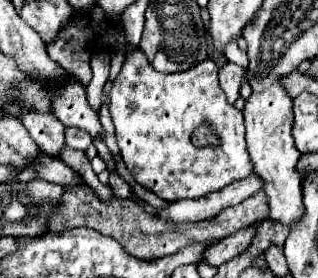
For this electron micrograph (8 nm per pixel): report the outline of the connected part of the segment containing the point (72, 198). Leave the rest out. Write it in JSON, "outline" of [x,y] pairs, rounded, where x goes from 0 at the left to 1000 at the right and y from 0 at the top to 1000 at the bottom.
{"outline":[[[274,665],[204,680],[186,737],[192,745],[154,788],[160,831],[211,831],[211,824],[236,824],[236,817],[280,817],[318,845],[368,860],[381,874],[381,888],[393,896],[393,910],[406,910],[431,932],[456,932],[456,939],[481,932],[481,924],[494,932],[494,924],[544,917],[563,896],[575,896],[588,881],[613,881],[613,874],[689,874],[695,860],[708,860],[708,853],[720,853],[758,824],[777,824],[789,809],[808,809],[808,802],[846,788],[846,723],[840,723],[840,701],[827,687],[802,694],[802,709],[783,709],[777,723],[764,723],[752,737],[733,737],[726,752],[701,752],[664,795],[563,802],[563,809],[456,766],[450,745],[437,745],[425,723],[393,723],[393,716],[355,709],[349,723],[330,730],[311,709],[299,709],[299,694]]]}

